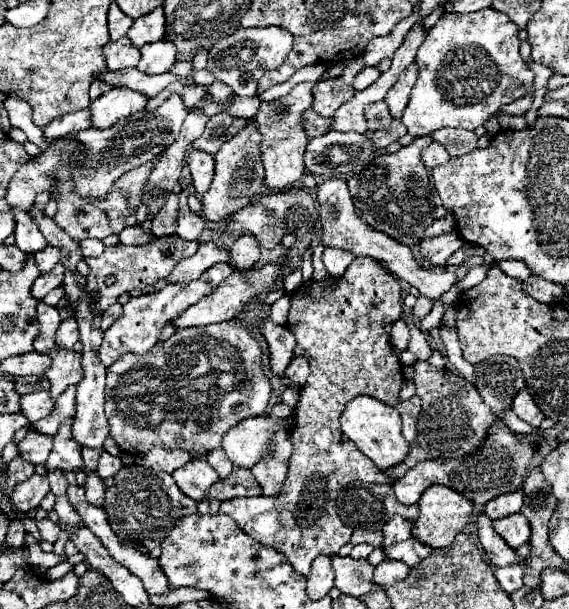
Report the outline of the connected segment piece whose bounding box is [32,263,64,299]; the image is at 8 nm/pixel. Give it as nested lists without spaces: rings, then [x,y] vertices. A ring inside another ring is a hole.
[[[56,265],[50,273],[46,273],[44,277],[38,277],[32,285],[32,297],[36,299],[44,299],[54,287],[58,287],[62,283],[62,275],[64,275],[64,265]]]

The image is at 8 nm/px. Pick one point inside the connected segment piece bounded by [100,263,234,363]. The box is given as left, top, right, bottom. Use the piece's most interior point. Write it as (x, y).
(137, 330)

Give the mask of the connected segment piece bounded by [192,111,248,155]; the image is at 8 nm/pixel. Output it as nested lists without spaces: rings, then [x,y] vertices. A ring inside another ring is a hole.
[[[222,111],[218,115],[214,115],[212,119],[208,119],[204,133],[200,135],[200,139],[196,139],[196,145],[192,145],[192,147],[214,155],[222,147],[222,143],[230,141],[246,125],[248,125],[246,119],[234,117],[228,111]]]

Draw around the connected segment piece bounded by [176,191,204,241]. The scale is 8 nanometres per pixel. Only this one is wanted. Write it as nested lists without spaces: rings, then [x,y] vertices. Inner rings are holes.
[[[180,193],[180,211],[178,211],[178,229],[176,235],[188,239],[188,241],[198,241],[202,231],[204,231],[204,219],[188,209],[188,193]]]

